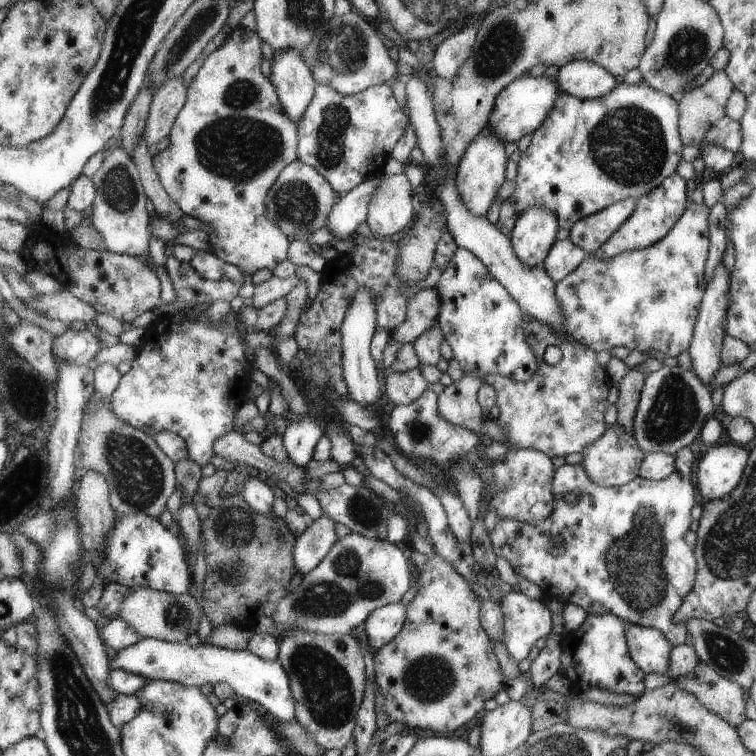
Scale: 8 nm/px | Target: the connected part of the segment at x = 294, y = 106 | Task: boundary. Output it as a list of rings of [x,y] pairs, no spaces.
[[[283,47],[273,53],[270,59],[270,75],[269,80],[276,88],[278,99],[285,114],[295,122],[298,116],[304,111],[304,108],[309,104],[314,93],[316,82],[311,76],[311,71],[304,63],[301,54],[296,48],[290,49]]]

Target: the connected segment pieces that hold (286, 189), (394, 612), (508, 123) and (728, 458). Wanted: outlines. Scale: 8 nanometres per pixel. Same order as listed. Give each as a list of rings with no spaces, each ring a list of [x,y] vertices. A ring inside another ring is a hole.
[[[299,159],[292,160],[267,192],[265,217],[277,223],[287,238],[308,244],[306,236],[325,224],[327,213],[333,206],[333,193],[329,183],[314,168]]]
[[[397,601],[376,608],[364,620],[364,632],[371,649],[379,650],[399,634],[401,627],[404,626],[405,611],[406,606]]]
[[[519,75],[496,96],[495,106],[488,118],[488,127],[501,143],[515,143],[523,134],[529,135],[540,127],[540,123],[552,109],[559,94],[553,78],[546,78],[543,75],[537,78]]]
[[[731,443],[709,447],[697,464],[697,492],[703,502],[722,499],[740,482],[747,450]]]

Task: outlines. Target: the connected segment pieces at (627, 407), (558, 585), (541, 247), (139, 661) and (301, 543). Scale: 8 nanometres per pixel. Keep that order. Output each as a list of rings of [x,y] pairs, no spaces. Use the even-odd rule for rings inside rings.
[[[635,366],[628,369],[617,384],[618,397],[614,403],[617,410],[616,422],[623,427],[626,434],[632,434],[633,415],[646,376]]]
[[[689,447],[676,450],[673,454],[674,471],[660,481],[642,480],[639,476],[618,487],[602,487],[589,480],[585,469],[578,463],[563,463],[556,468],[552,480],[554,507],[547,519],[536,525],[520,523],[513,519],[497,519],[488,537],[492,551],[503,557],[514,573],[533,582],[542,590],[543,597],[553,597],[564,605],[572,602],[587,613],[604,615],[611,613],[625,624],[657,629],[674,646],[688,643],[685,621],[676,622],[675,614],[692,590],[695,582],[695,559],[693,550],[683,540],[691,524],[689,510],[695,504],[695,488],[691,484],[693,474],[693,452]],[[572,490],[579,490],[579,502],[567,504],[563,496]],[[551,536],[559,536],[565,546],[559,556],[547,552]]]
[[[542,207],[519,213],[508,237],[515,256],[527,267],[541,264],[555,242],[558,225],[554,213]]]
[[[141,637],[135,644],[126,646],[108,659],[110,670],[123,669],[147,680],[173,681],[187,687],[200,687],[202,684],[224,682],[233,692],[251,703],[265,708],[267,714],[280,722],[293,721],[295,704],[289,686],[288,673],[277,660],[264,661],[247,649],[230,650],[200,643],[192,648],[186,643],[172,643],[149,637]]]
[[[321,514],[312,520],[307,528],[296,538],[292,550],[296,572],[307,575],[321,562],[327,551],[338,539],[333,531],[334,522]]]

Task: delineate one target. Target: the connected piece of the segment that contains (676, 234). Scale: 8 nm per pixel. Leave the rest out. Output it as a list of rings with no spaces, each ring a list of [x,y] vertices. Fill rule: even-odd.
[[[690,203],[683,215],[676,221],[668,235],[649,247],[633,251],[621,252],[611,259],[597,259],[590,254],[570,274],[567,274],[560,282],[555,283],[554,296],[559,303],[564,319],[564,328],[569,338],[583,344],[585,347],[600,351],[610,351],[611,348],[625,347],[628,351],[646,352],[649,350],[659,351],[667,357],[677,357],[680,353],[688,350],[692,341],[693,324],[696,324],[696,317],[700,311],[700,304],[704,297],[707,282],[704,280],[704,265],[707,263],[708,248],[711,246],[711,226],[708,225],[710,210],[705,204]]]

